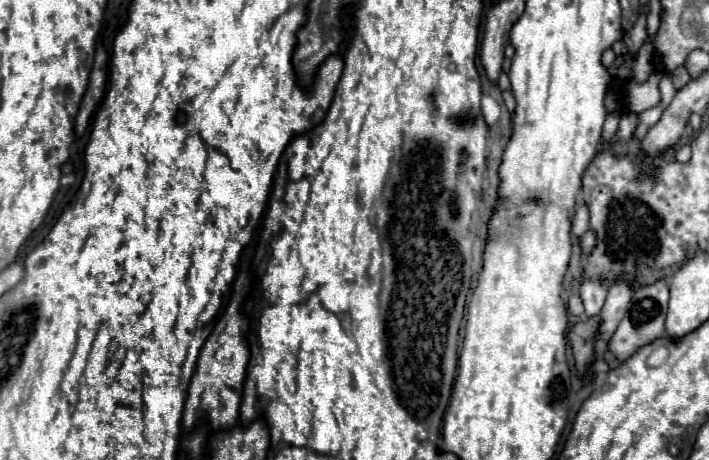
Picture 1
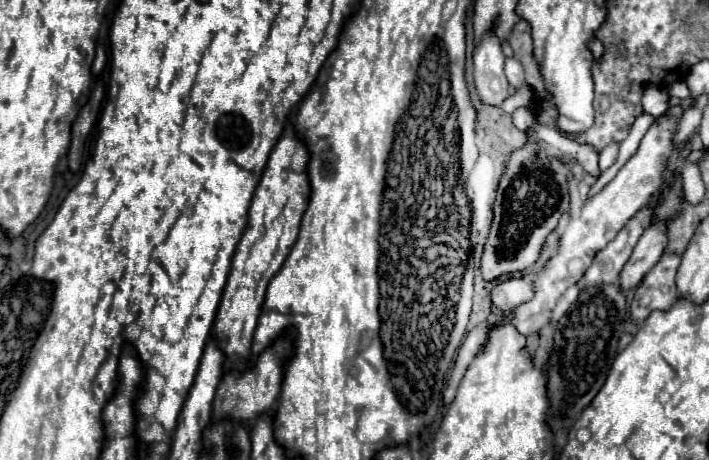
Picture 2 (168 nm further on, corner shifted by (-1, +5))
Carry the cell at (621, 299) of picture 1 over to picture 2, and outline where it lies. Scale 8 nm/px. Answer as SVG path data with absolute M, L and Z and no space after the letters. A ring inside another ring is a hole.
M656 223L650 225L644 235L638 239L634 253L630 255L630 259L626 261L622 273L620 273L620 289L626 293L630 289L634 289L642 277L658 263L660 255L664 253L664 245L666 245L666 233L664 233L664 225Z

